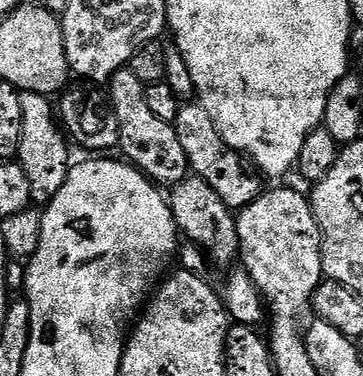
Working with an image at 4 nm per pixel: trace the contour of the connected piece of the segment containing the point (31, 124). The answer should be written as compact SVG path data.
M26 92L22 95L22 142L18 159L22 170L26 170L30 177L32 199L40 206L46 206L52 201L54 194L62 190L62 182L66 182L70 167L69 141L58 123L58 112L52 102L42 93Z

